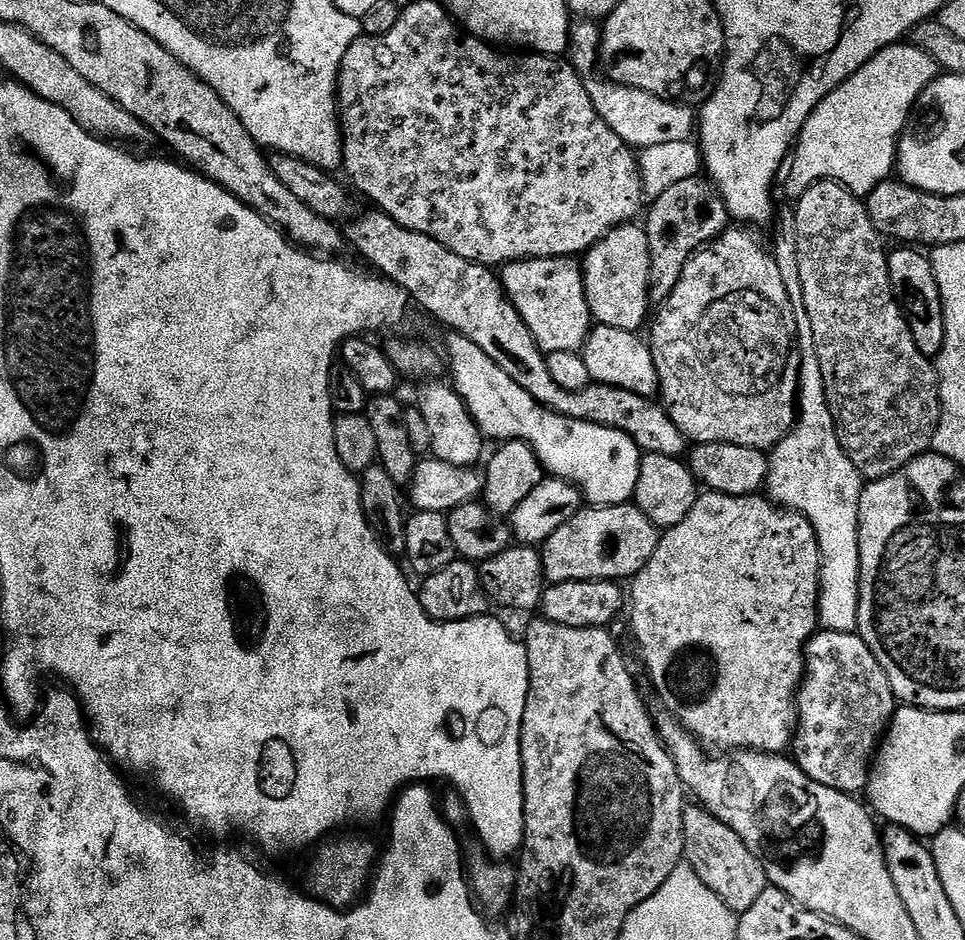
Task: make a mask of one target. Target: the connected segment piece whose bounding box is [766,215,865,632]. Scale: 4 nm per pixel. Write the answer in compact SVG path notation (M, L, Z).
M784 216L778 224L779 220L775 225L774 255L786 294L790 294L790 306L794 306L794 322L798 325L800 394L795 424L768 456L766 496L781 508L800 512L814 526L820 547L819 627L826 632L856 632L860 596L859 498L864 493L865 481L840 445L836 423L826 398L822 362L818 362L814 330L810 330L810 314L806 311L806 297L802 295L802 274L798 270L793 217Z

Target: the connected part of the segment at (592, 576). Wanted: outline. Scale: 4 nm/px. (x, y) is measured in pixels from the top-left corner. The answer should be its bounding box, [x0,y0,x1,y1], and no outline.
[540,503,661,584]

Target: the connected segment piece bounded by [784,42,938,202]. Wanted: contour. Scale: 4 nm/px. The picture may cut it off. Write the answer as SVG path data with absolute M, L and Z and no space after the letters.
M901 42L879 52L873 60L862 65L849 80L837 86L812 111L794 145L784 184L784 192L789 196L789 201L799 200L803 192L820 180L840 183L849 192L864 198L880 185L881 180L889 179L896 168L896 152L901 134L909 127L910 117L926 86L930 86L930 82L936 79L937 75L937 62L928 52L916 48L911 42Z

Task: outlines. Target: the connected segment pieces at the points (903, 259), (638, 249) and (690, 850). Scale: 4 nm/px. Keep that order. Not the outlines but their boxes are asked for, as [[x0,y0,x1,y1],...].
[[888,246,946,358],[582,222,650,333],[683,804,769,913]]

